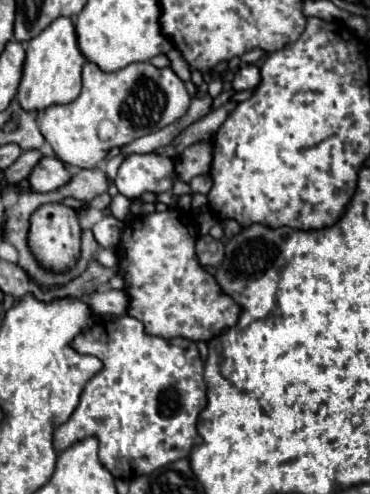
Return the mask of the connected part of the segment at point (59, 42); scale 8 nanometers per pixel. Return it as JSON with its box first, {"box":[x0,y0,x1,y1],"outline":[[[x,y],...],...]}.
{"box":[17,17,85,111],"outline":[[[67,17],[55,19],[35,39],[27,41],[27,57],[23,67],[23,79],[19,85],[17,101],[25,111],[45,111],[51,105],[67,105],[77,99],[81,91],[81,67],[85,57],[81,55],[75,39],[73,21]]]}

